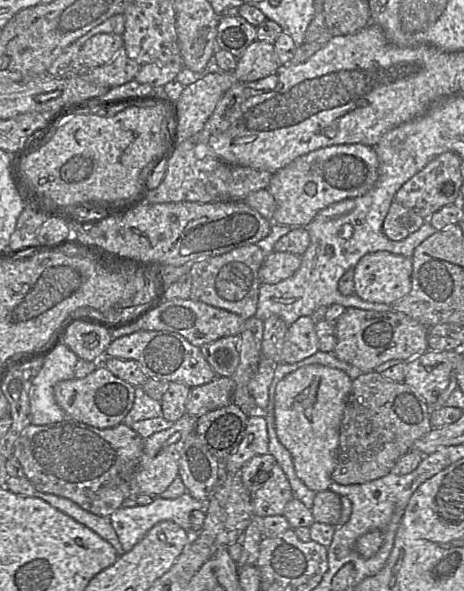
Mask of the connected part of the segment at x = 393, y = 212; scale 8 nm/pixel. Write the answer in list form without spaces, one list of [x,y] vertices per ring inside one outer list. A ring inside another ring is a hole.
[[[394,200],[384,219],[382,231],[388,239],[402,241],[418,231],[425,221],[424,218]]]

